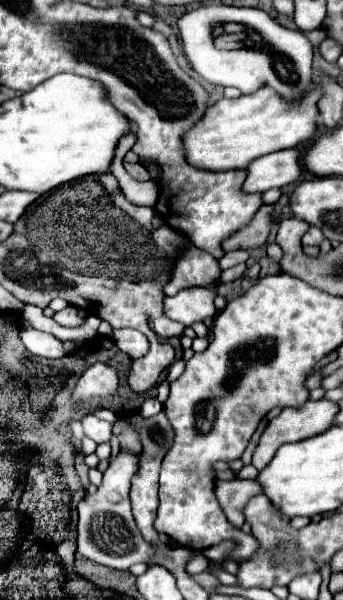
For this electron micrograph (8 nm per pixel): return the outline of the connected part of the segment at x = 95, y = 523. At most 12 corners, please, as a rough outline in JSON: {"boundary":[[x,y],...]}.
{"boundary":[[121,450],[79,506],[77,552],[127,570],[153,548],[139,534]]}

